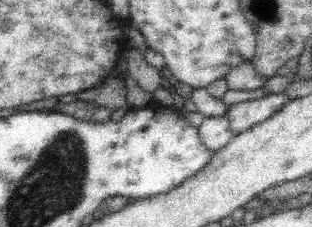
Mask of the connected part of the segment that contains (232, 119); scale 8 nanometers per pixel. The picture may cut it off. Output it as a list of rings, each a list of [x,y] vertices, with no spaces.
[[[270,93],[256,100],[229,105],[227,117],[232,134],[240,134],[267,121],[281,106],[287,105],[292,99],[294,98],[290,98],[286,93]]]

